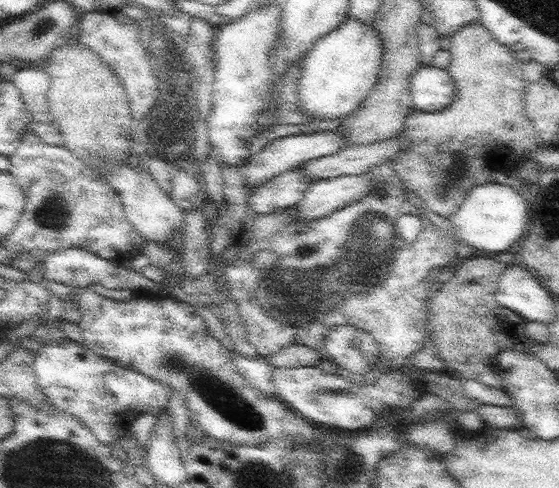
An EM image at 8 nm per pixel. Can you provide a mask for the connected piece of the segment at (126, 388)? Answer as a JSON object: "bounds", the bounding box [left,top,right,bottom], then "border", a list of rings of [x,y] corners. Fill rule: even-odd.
{"bounds":[33,338,172,445],"border":[[[64,338],[62,342],[46,343],[43,348],[36,351],[33,368],[38,385],[49,399],[50,405],[77,417],[86,427],[91,429],[98,441],[108,445],[122,438],[122,435],[129,433],[129,427],[137,417],[140,417],[141,413],[158,415],[161,411],[165,411],[172,393],[169,385],[162,385],[159,381],[150,379],[143,373],[115,364],[113,361],[94,353],[81,342],[68,338]]]}

